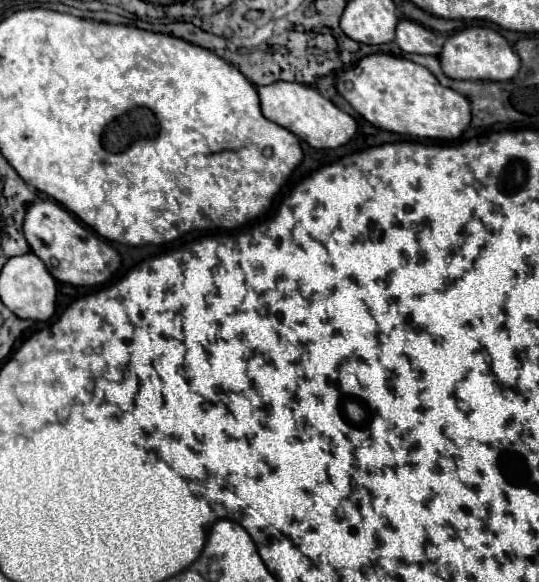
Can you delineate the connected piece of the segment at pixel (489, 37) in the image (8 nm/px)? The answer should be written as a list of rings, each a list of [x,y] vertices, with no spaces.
[[[469,27],[447,37],[439,55],[443,73],[451,79],[471,81],[509,81],[519,71],[519,57],[507,43],[507,39],[491,27]]]

